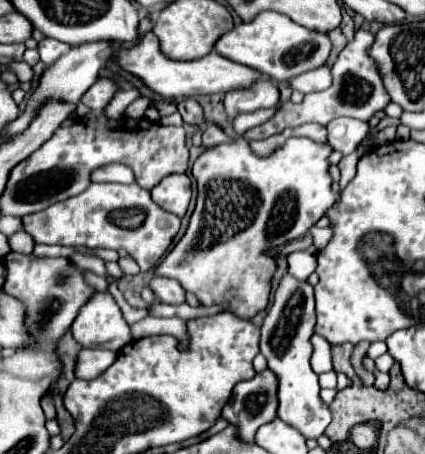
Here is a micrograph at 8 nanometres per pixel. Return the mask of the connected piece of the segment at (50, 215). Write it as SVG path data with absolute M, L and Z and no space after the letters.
M90 183L90 187L84 193L70 197L68 201L50 205L48 209L44 209L40 213L32 213L32 215L24 217L22 225L24 225L24 231L30 233L36 243L44 243L44 245L68 245L68 247L80 245L80 247L88 247L88 249L114 249L114 251L126 249L136 259L141 271L147 271L155 268L158 261L164 257L164 253L168 251L172 239L176 237L176 233L180 229L180 217L160 209L152 201L150 191L142 189L136 183L132 183L132 185Z

